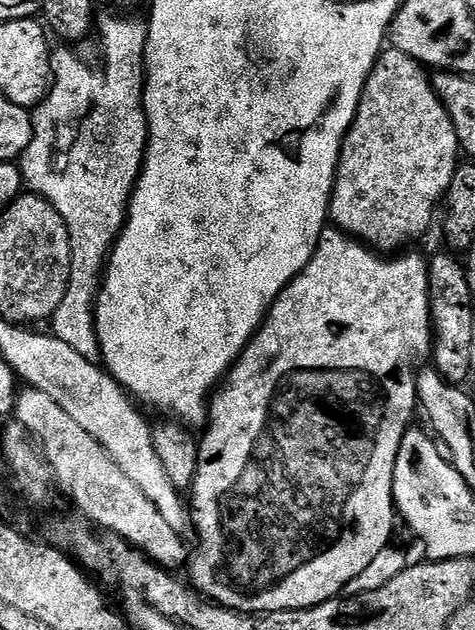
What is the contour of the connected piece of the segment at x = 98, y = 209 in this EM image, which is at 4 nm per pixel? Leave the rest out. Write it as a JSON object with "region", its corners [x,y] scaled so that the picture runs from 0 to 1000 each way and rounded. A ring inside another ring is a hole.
{"region":[[[208,25],[202,33],[202,59],[215,63],[215,90],[223,95],[223,105],[217,110],[206,106],[175,106],[171,97],[147,84],[116,79],[105,89],[105,106],[112,119],[109,133],[95,157],[82,163],[69,175],[65,192],[69,195],[69,217],[61,224],[59,233],[42,251],[42,267],[51,283],[51,294],[65,308],[95,313],[118,329],[118,335],[135,348],[143,360],[147,375],[147,390],[152,392],[152,424],[147,425],[147,441],[143,443],[143,462],[118,487],[109,505],[109,532],[126,538],[126,544],[143,544],[166,563],[177,563],[177,570],[204,575],[213,568],[215,559],[206,549],[206,527],[198,511],[198,487],[206,475],[206,460],[215,449],[223,416],[232,405],[232,397],[240,394],[242,383],[248,381],[257,363],[265,359],[265,338],[274,332],[274,311],[282,308],[282,298],[291,289],[291,279],[299,276],[299,260],[307,257],[307,229],[316,219],[316,203],[307,194],[307,178],[299,168],[299,144],[303,140],[301,116],[303,98],[307,94],[307,41],[309,35],[291,27],[215,27]]]}

